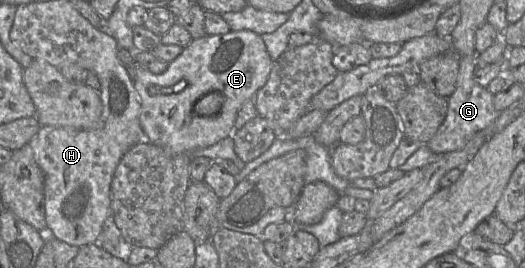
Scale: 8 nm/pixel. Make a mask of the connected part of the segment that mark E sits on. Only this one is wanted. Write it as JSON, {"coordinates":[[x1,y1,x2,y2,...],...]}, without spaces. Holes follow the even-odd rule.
{"coordinates":[[249,30,206,34,193,39,161,74,154,74,135,61,133,68,127,68,141,101,139,122,144,139,170,154,181,155,212,146,226,138,235,130,240,107,253,100,256,92,266,84,273,62,262,37],[213,91,217,91,214,94,218,107,212,109,210,104,210,109,204,111,201,105,213,95],[220,97,224,97,224,101,219,107]]}

